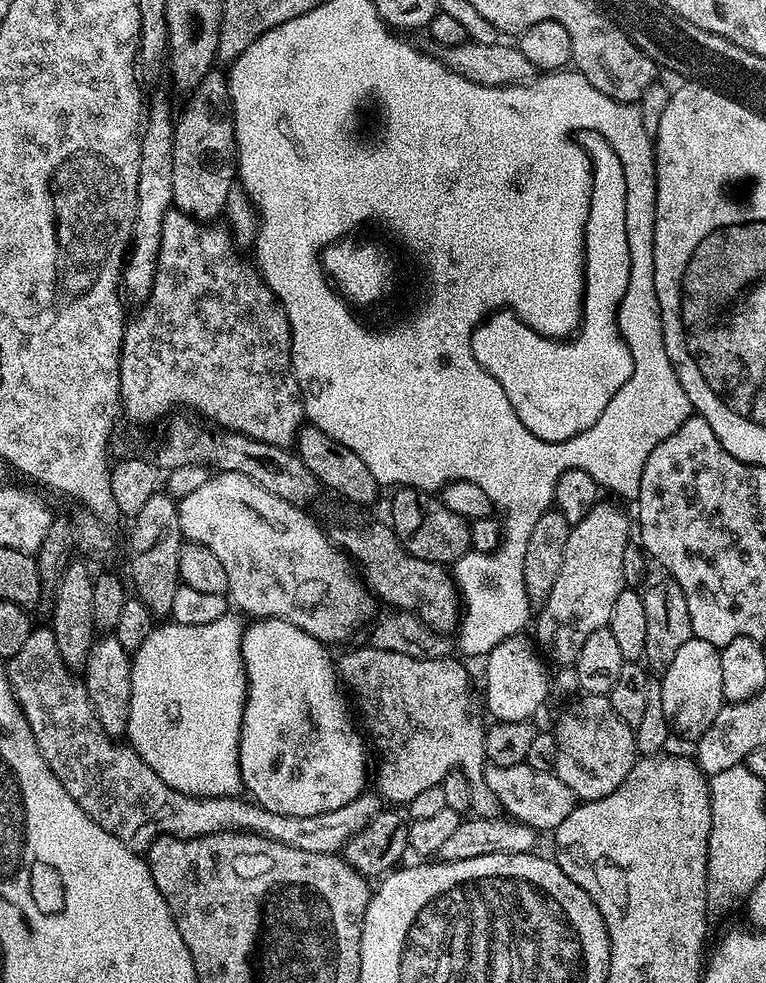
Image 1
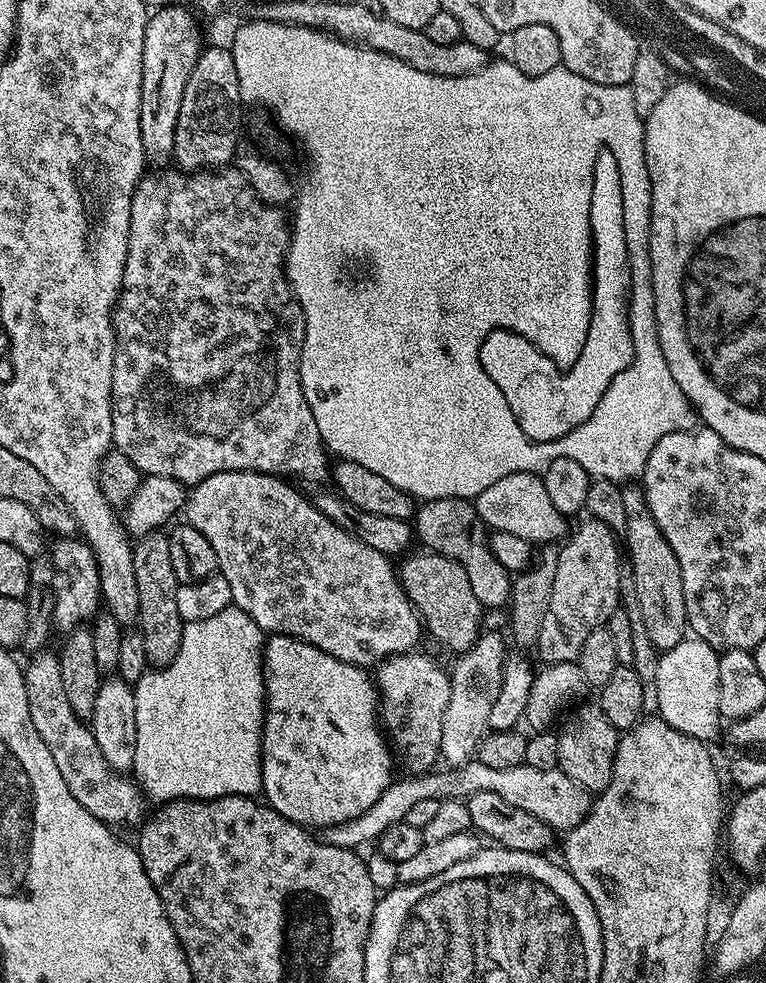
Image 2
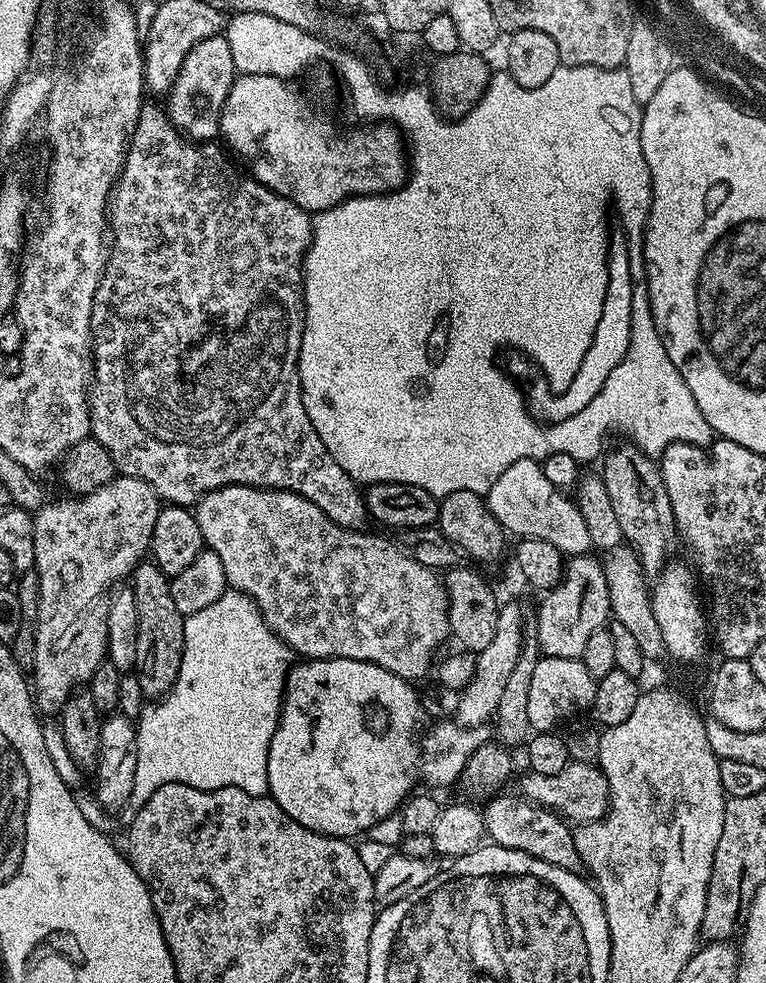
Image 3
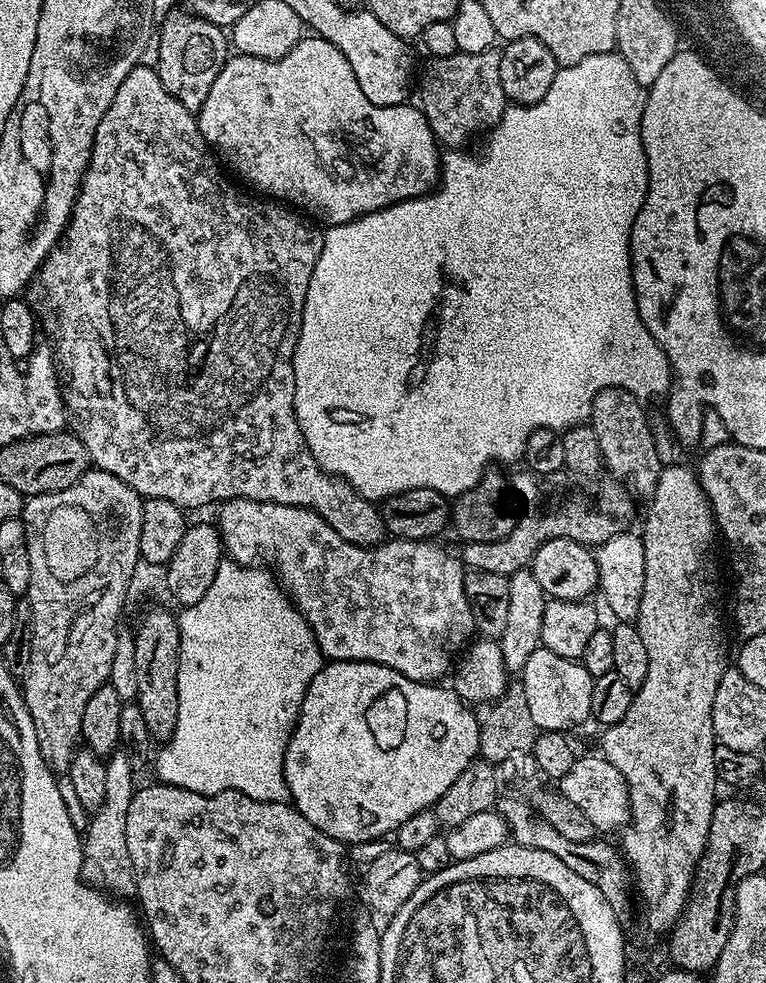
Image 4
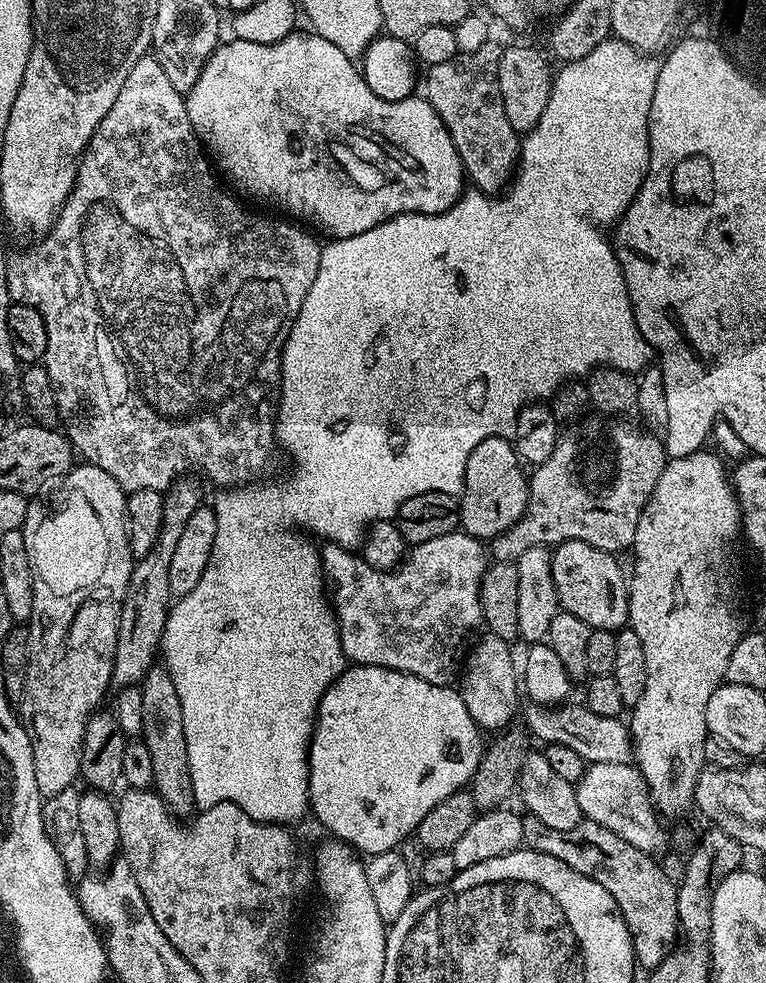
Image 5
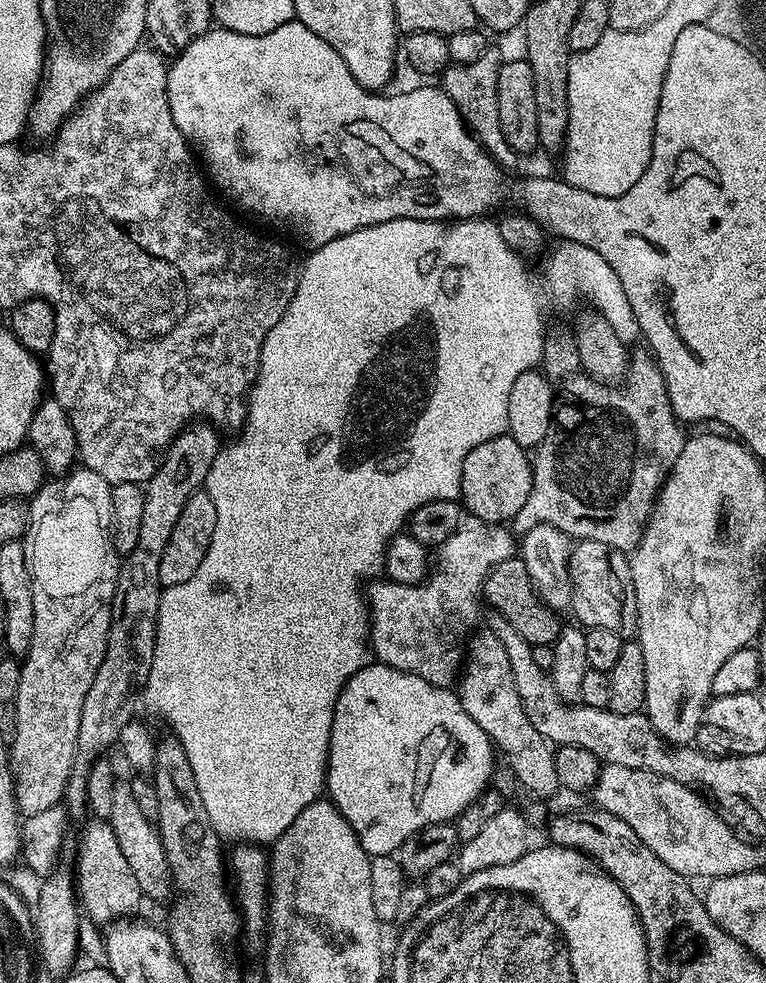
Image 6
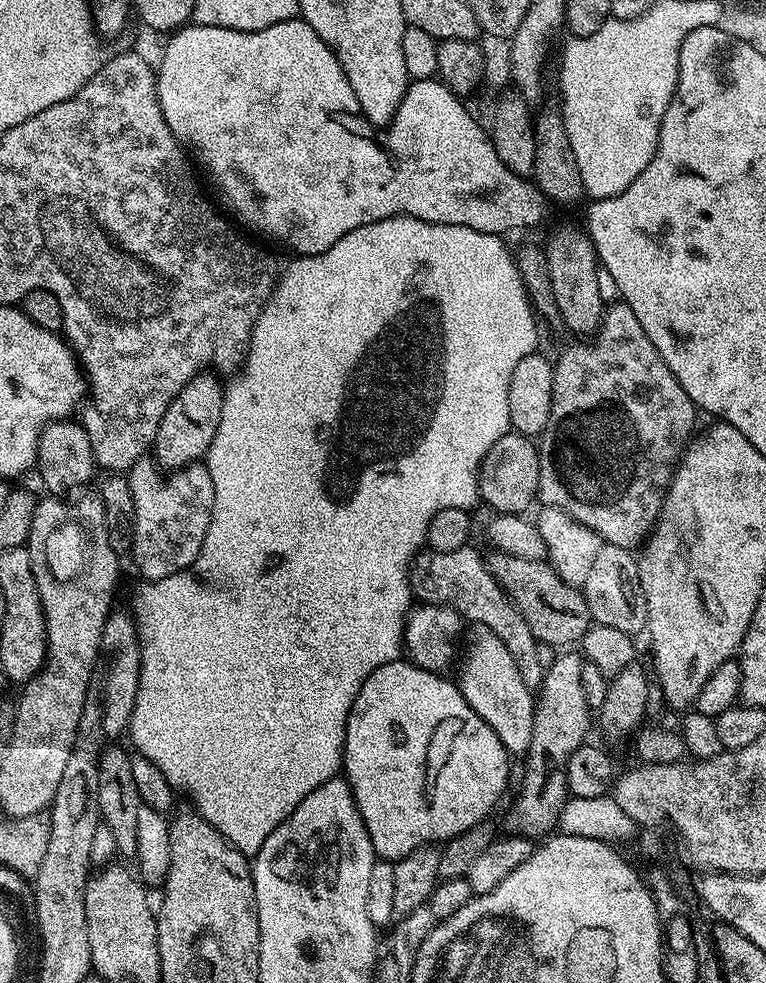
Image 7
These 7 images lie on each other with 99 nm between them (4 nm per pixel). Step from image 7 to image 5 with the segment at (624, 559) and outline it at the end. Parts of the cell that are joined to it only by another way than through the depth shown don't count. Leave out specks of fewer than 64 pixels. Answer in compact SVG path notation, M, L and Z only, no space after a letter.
M567 540L555 545L552 552L552 577L556 593L563 611L574 614L574 618L582 618L588 627L607 632L619 632L628 624L628 585L626 568L619 564L617 557L606 550L598 550L598 546L590 546L590 542Z

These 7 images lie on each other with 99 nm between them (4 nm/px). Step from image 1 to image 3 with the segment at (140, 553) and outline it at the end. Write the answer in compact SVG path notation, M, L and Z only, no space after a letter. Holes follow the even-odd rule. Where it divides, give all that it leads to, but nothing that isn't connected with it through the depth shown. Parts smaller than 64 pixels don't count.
M154 562L136 565L130 580L136 593L138 610L137 662L134 675L145 697L162 698L178 678L184 653L184 616L170 595L170 580ZM156 696L156 697L152 697Z

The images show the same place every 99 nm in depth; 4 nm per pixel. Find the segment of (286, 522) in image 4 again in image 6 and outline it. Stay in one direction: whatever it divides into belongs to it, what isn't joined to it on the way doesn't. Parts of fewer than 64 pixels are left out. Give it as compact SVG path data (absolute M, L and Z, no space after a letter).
M471 514L461 515L458 530L440 545L434 556L434 567L423 582L396 584L393 580L380 578L371 585L372 589L367 589L366 603L370 621L368 643L371 655L379 663L389 664L391 668L409 672L418 678L426 678L426 682L434 686L452 688L457 683L465 663L466 641L480 624L478 622L484 580L490 570L498 566L498 562L513 559L517 552L517 537L504 524L482 522L482 518Z

